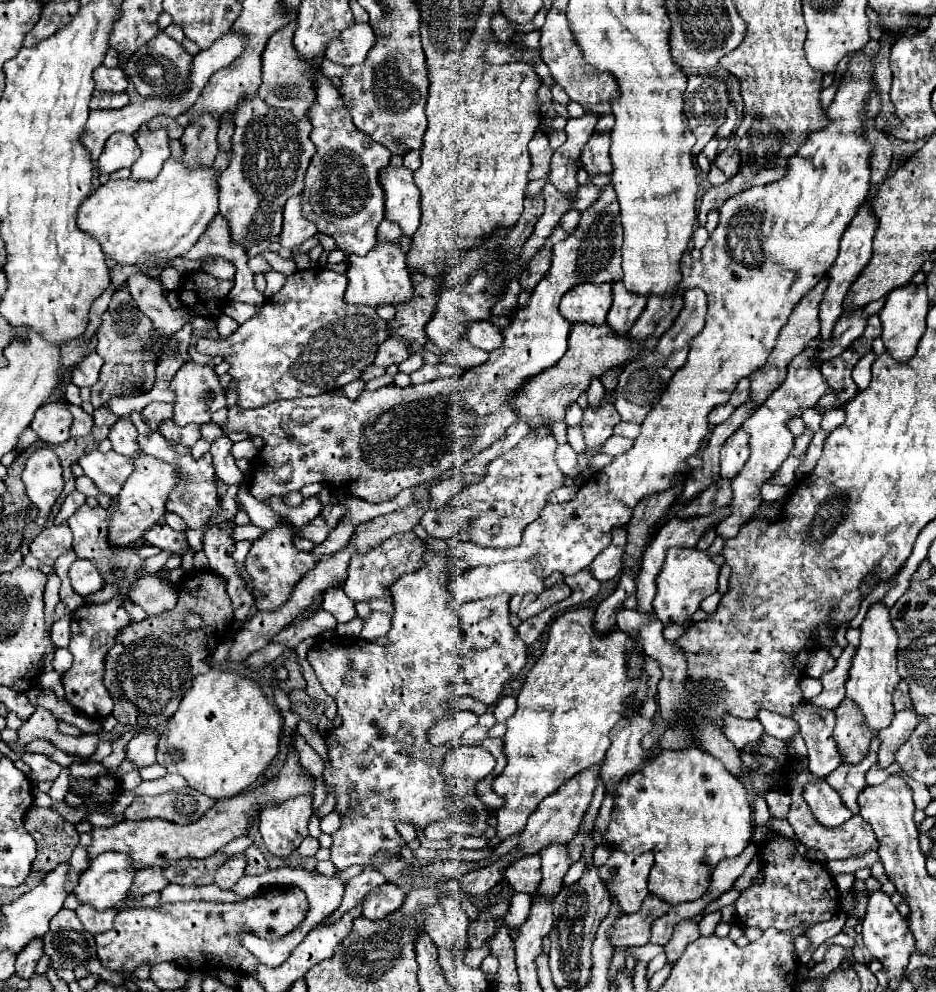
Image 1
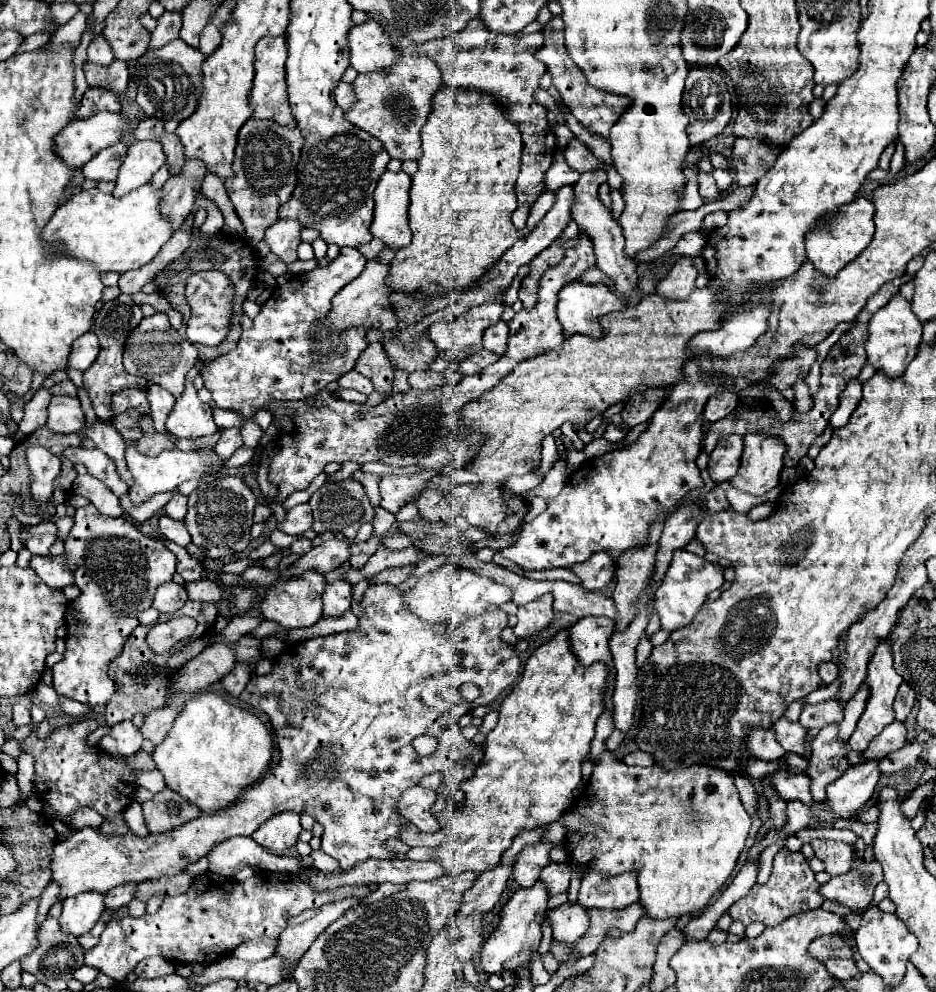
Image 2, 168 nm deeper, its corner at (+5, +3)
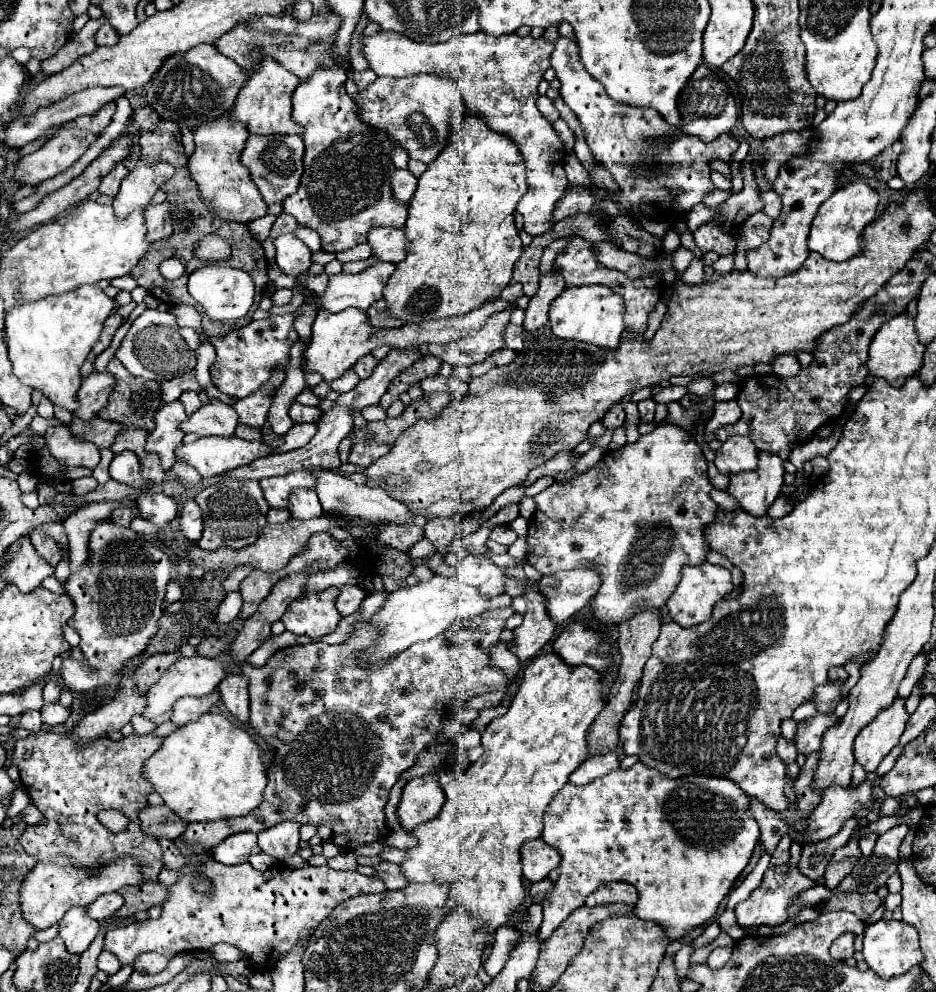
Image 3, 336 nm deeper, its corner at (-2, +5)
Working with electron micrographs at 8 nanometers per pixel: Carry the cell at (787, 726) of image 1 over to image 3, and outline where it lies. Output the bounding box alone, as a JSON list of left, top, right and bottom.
[794,714,838,756]

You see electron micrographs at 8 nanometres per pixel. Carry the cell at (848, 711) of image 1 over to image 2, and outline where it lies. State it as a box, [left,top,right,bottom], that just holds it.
[807,724,849,802]

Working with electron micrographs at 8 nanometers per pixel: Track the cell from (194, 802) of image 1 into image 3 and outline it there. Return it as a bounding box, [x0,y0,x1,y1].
[140,806,188,840]

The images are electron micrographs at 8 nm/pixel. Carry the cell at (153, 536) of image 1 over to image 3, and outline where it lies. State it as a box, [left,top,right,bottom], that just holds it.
[178,500,202,542]

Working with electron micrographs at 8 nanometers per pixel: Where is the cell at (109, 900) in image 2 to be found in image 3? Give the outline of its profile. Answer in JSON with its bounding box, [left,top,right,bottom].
[88,892,124,920]

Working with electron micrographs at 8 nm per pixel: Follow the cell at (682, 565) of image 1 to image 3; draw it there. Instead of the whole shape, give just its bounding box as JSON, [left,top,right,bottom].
[666,562,732,628]

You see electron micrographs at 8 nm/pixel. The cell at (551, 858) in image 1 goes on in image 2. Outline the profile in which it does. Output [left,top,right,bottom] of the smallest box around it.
[481,882,547,976]

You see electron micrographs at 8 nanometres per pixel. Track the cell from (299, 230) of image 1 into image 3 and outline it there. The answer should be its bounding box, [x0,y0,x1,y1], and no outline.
[274,234,312,276]

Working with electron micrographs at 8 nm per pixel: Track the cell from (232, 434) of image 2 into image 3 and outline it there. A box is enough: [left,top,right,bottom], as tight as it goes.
[232,370,284,430]

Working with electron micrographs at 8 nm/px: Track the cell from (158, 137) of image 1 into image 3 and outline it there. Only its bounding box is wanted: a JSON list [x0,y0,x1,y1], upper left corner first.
[114,160,174,218]

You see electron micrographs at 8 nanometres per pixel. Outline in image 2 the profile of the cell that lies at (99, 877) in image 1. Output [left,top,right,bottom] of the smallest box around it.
[59,892,105,936]

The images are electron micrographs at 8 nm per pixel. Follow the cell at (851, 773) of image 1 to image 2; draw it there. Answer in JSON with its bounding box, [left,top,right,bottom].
[863,720,907,760]

